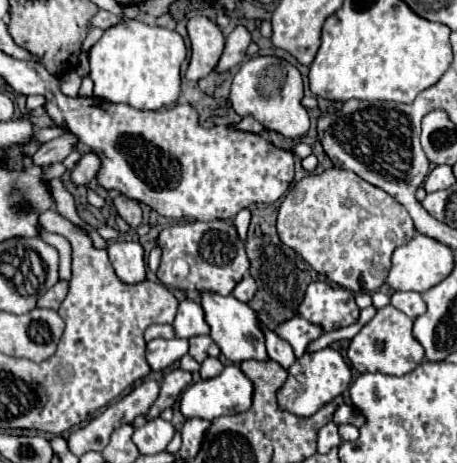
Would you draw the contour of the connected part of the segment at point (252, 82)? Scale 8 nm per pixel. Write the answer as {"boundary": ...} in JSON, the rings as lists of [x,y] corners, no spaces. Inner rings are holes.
{"boundary":[[[253,57],[241,63],[229,89],[229,101],[237,115],[255,117],[267,131],[277,131],[283,137],[299,137],[309,129],[309,117],[301,105],[301,97],[303,81],[297,67],[277,57]]]}

